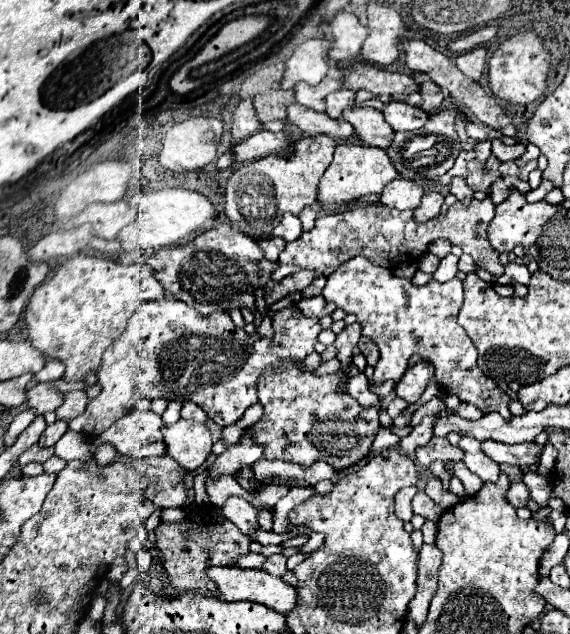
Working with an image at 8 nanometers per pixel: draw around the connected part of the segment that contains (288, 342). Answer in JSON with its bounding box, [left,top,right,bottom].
[68,296,322,438]

